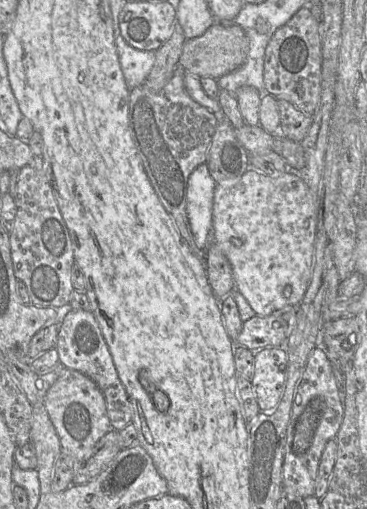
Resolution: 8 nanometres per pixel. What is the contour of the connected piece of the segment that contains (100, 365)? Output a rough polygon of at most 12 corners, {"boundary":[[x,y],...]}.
{"boundary":[[63,312],[56,346],[66,368],[104,394],[113,429],[133,408],[94,313]]}

